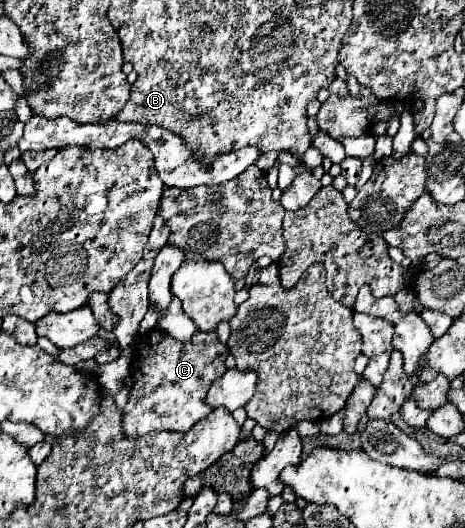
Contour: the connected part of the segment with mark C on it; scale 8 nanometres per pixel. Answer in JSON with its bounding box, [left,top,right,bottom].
[122,330,228,438]

